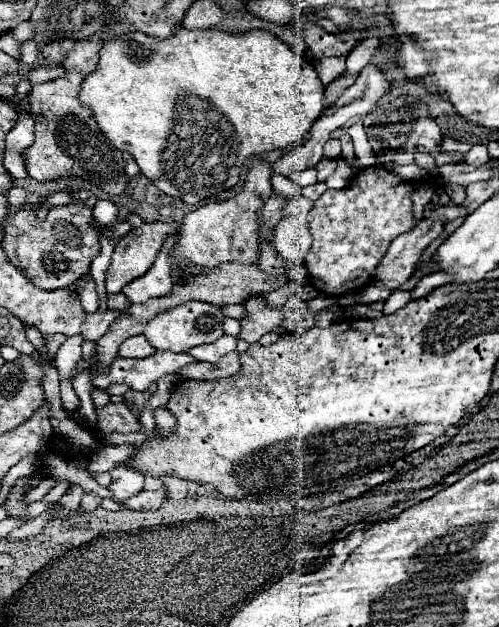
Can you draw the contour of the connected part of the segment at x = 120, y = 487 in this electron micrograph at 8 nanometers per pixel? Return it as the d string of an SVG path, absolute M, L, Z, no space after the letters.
M116 464L110 470L110 476L112 476L112 482L110 482L108 490L114 494L114 498L118 502L124 502L126 498L138 494L144 486L144 474L130 468L128 464Z

